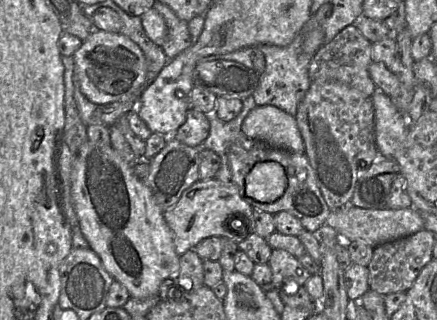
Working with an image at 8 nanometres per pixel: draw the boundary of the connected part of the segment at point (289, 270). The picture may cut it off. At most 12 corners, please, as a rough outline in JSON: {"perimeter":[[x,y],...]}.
{"perimeter":[[273,249],[268,264],[279,291],[290,281],[303,286],[311,276],[295,256]]}

